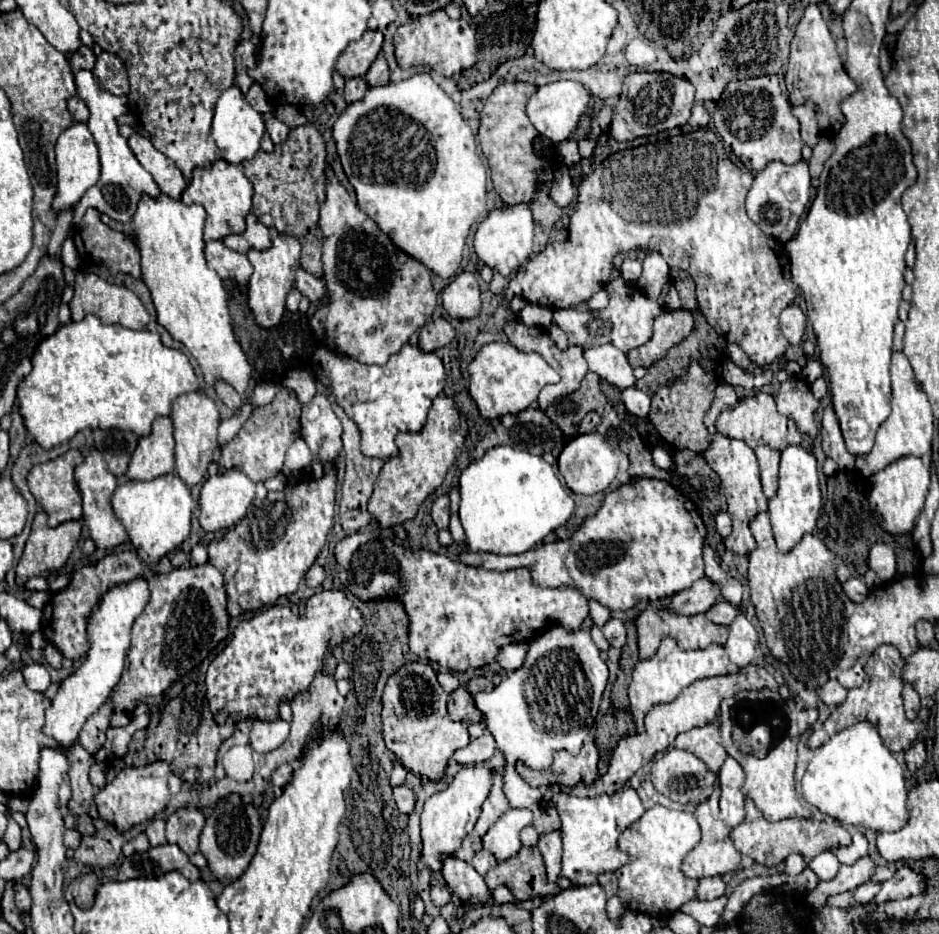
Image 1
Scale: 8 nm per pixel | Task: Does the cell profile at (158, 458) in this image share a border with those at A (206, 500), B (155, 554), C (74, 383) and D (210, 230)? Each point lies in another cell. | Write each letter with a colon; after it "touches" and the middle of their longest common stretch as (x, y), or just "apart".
A: apart
B: touches (148, 480)
C: touches (152, 424)
D: apart

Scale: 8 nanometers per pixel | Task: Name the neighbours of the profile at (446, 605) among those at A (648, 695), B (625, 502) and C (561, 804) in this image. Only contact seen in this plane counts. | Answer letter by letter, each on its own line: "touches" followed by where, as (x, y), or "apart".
A: apart
B: touches (529, 574)
C: apart

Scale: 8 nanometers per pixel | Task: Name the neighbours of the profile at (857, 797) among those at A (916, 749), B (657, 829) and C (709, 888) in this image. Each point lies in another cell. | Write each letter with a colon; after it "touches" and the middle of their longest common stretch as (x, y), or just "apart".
A: touches (903, 765)
B: apart
C: apart

